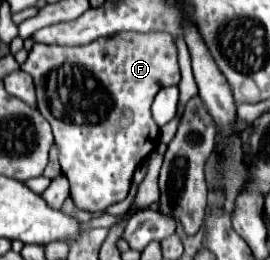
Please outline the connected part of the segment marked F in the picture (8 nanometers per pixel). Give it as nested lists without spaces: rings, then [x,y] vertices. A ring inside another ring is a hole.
[[[118,32],[116,36],[108,36],[104,40],[94,40],[90,44],[84,46],[48,46],[48,44],[34,44],[26,62],[22,64],[22,70],[28,72],[34,78],[36,84],[36,96],[38,96],[38,110],[42,112],[42,116],[52,124],[54,130],[54,138],[56,144],[60,146],[60,164],[62,164],[62,174],[68,178],[70,182],[70,198],[74,200],[74,206],[82,212],[104,212],[108,206],[122,202],[128,196],[130,190],[130,182],[132,182],[132,174],[138,168],[138,164],[148,158],[148,154],[156,148],[156,142],[160,139],[160,129],[156,126],[156,122],[152,120],[152,100],[158,92],[158,88],[166,88],[166,86],[174,86],[180,82],[180,68],[178,68],[178,52],[176,52],[176,44],[172,40],[172,36],[164,36],[164,32],[150,32],[150,34],[140,34],[140,32]],[[58,108],[60,116],[56,116],[52,110]]]

